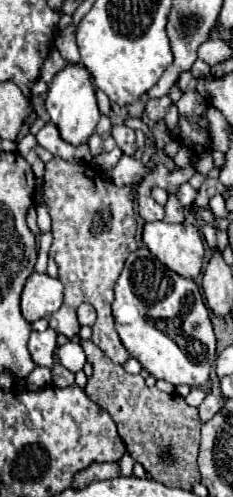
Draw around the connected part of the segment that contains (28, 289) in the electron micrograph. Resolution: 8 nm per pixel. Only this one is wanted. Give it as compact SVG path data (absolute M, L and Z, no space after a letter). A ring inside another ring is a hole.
M30 274L22 290L22 316L28 322L48 318L62 306L64 284L48 274Z

